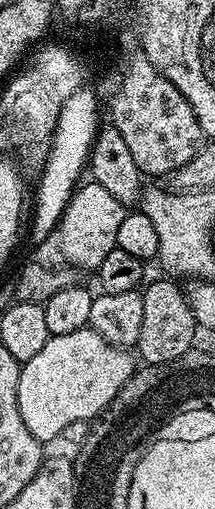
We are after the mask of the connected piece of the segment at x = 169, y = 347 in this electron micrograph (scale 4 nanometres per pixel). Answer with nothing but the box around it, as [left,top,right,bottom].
[135,279,199,365]

